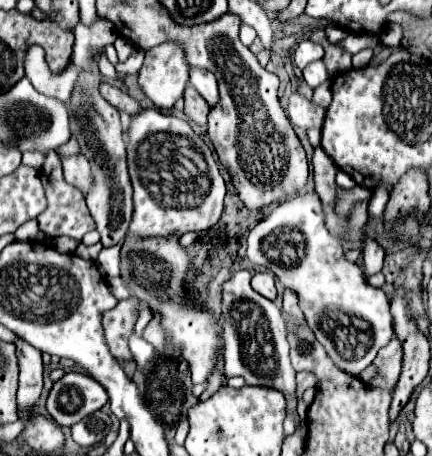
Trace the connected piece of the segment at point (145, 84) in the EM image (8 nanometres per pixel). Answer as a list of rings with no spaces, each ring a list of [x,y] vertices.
[[[162,43],[146,51],[138,83],[146,97],[160,109],[170,109],[188,85],[190,65],[184,61],[182,43]]]

